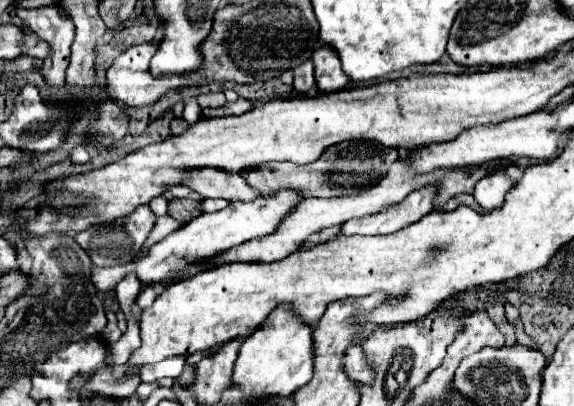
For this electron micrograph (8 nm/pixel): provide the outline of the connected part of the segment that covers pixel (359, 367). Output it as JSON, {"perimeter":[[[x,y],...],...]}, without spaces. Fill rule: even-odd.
{"perimeter":[[[360,344],[348,348],[348,352],[344,356],[344,370],[350,378],[354,378],[360,384],[370,384],[372,386],[372,382],[376,380],[376,370],[368,364]]]}

